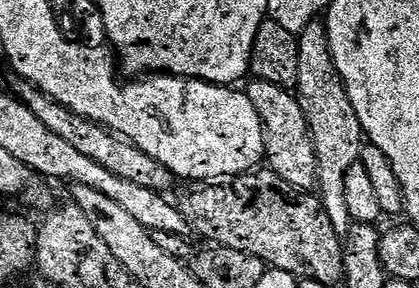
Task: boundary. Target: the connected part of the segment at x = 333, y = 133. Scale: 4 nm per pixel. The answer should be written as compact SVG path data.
M323 19L312 20L306 30L298 33L298 82L294 95L302 106L302 114L306 114L308 131L312 133L314 154L318 158L316 188L320 201L326 214L330 214L334 230L343 234L350 223L346 210L346 174L350 166L360 163L360 151L364 149L366 137L364 128L358 122L354 102L350 102L344 79L334 66L328 26Z

